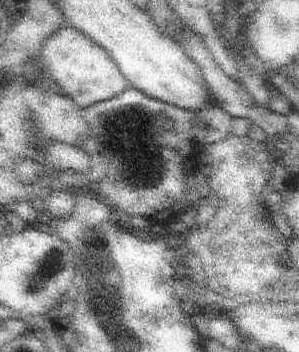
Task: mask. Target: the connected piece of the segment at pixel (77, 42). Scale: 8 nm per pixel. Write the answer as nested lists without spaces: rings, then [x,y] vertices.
[[[62,26],[58,32],[46,38],[41,50],[40,58],[44,58],[45,66],[50,68],[50,74],[56,84],[66,92],[66,94],[82,110],[107,101],[122,94],[130,88],[129,80],[122,74],[111,54],[106,52],[103,46],[94,42],[88,34],[84,34],[74,26]]]

